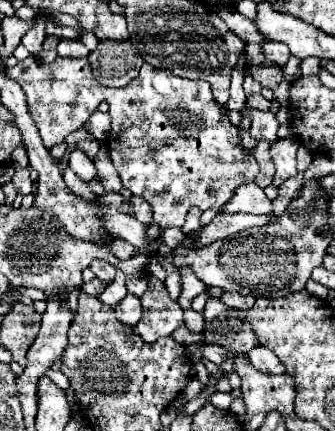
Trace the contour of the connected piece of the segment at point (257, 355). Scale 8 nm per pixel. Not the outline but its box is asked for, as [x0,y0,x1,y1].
[248,347,286,375]

